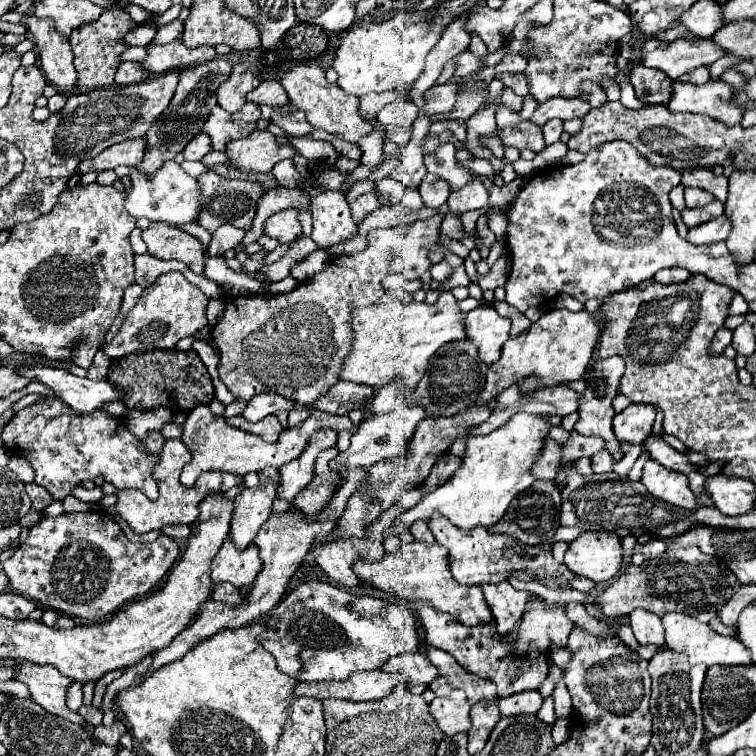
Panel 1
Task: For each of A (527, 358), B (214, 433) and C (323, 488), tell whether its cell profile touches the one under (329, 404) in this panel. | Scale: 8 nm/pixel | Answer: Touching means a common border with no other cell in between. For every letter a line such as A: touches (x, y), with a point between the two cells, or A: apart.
A: apart
B: touches (328, 412)
C: apart

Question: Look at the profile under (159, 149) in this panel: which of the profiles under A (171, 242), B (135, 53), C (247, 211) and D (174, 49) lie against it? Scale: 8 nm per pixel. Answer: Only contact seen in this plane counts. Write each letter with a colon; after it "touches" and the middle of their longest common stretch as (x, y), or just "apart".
A: apart
B: apart
C: apart
D: touches (199, 63)

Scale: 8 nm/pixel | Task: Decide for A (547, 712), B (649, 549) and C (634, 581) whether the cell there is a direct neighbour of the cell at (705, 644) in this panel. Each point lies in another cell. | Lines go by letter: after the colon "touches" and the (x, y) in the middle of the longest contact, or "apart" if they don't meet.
A: apart
B: apart
C: touches (677, 611)

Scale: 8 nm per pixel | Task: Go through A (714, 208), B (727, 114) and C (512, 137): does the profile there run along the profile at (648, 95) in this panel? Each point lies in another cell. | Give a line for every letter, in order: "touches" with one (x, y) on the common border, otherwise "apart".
A: apart
B: touches (671, 92)
C: apart

